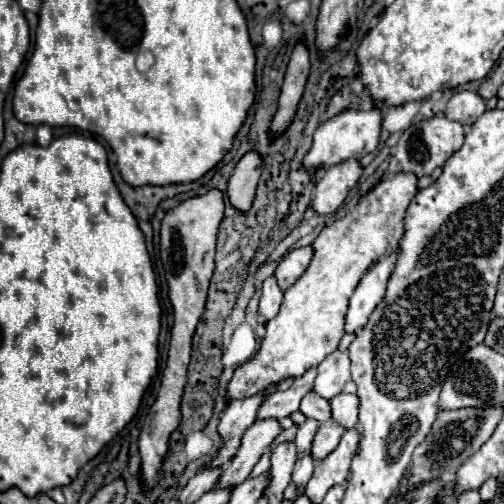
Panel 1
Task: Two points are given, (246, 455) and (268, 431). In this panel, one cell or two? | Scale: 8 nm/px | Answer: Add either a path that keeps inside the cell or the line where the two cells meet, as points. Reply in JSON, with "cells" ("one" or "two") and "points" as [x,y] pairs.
{"cells":"one","points":[[258,443]]}

